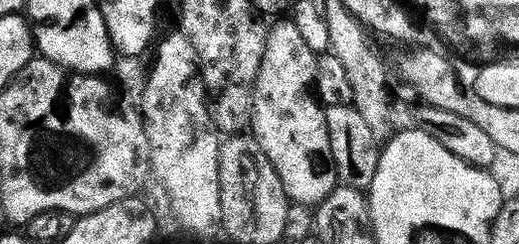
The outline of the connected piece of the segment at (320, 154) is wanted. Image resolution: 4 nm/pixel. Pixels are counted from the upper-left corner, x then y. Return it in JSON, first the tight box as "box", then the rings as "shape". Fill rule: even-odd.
{"box":[251,19,339,206],"shape":[[[274,19],[269,24],[267,42],[263,46],[263,62],[259,62],[259,74],[255,78],[251,121],[252,135],[259,142],[263,154],[267,154],[271,166],[275,166],[290,201],[310,206],[321,204],[323,198],[327,198],[327,194],[331,194],[331,190],[339,183],[327,134],[325,108],[315,95],[313,79],[316,65],[317,56],[299,35],[299,26],[295,26],[293,19]]]}

